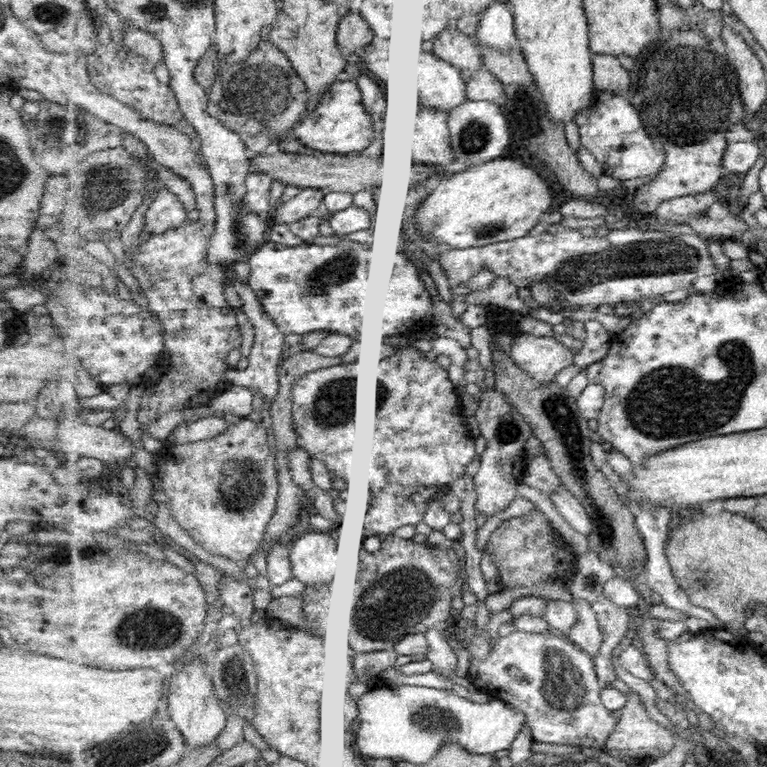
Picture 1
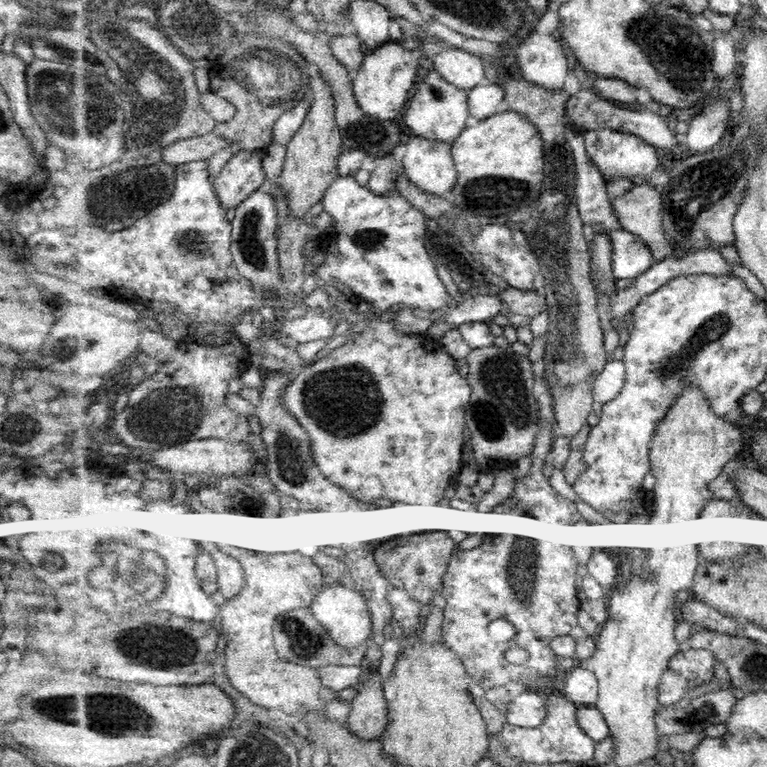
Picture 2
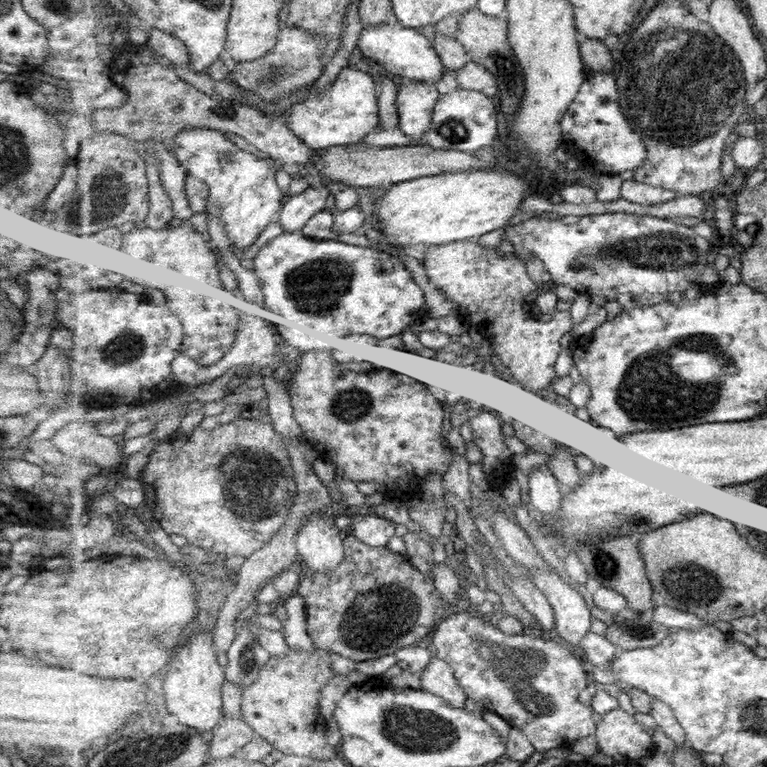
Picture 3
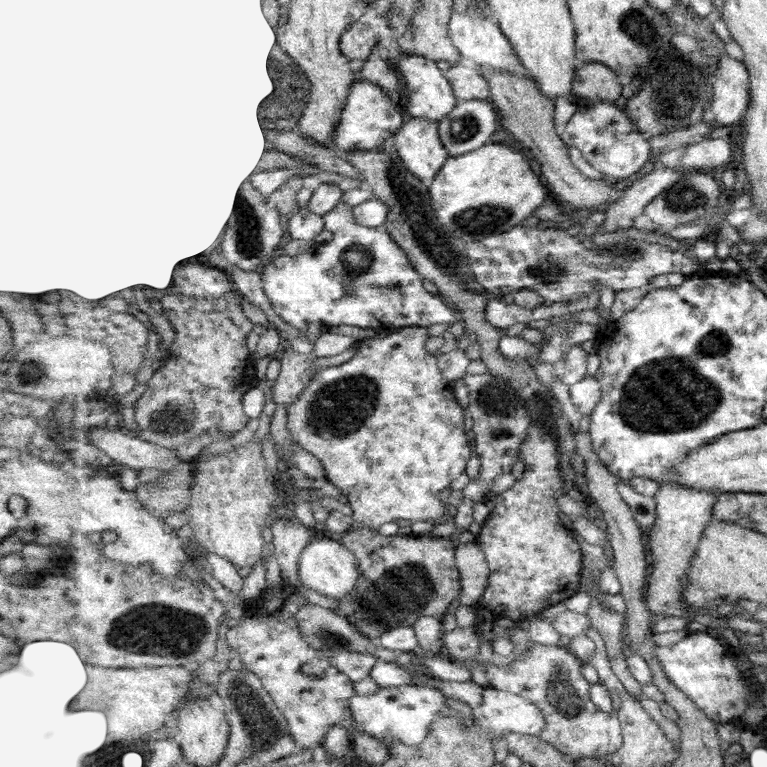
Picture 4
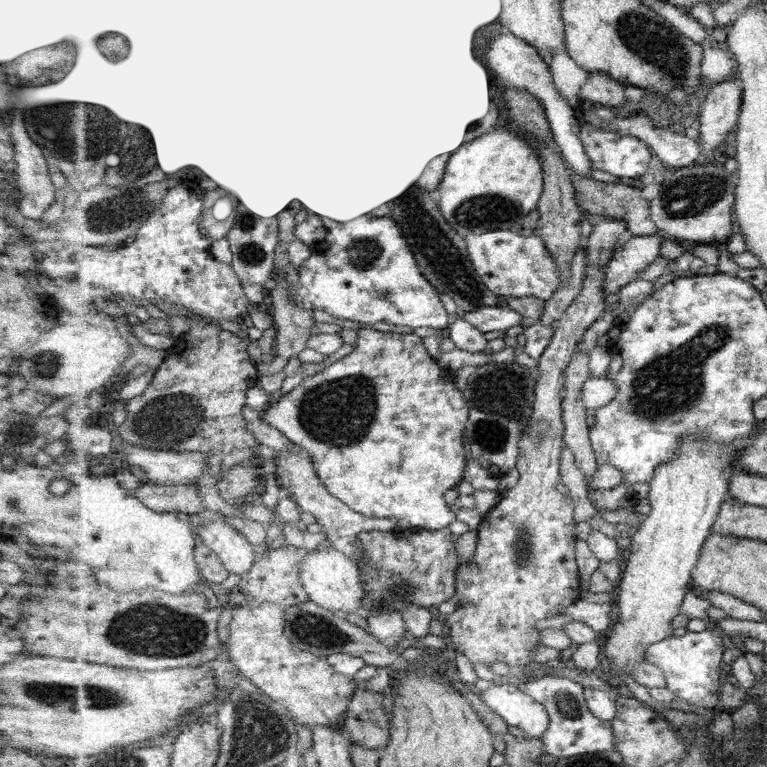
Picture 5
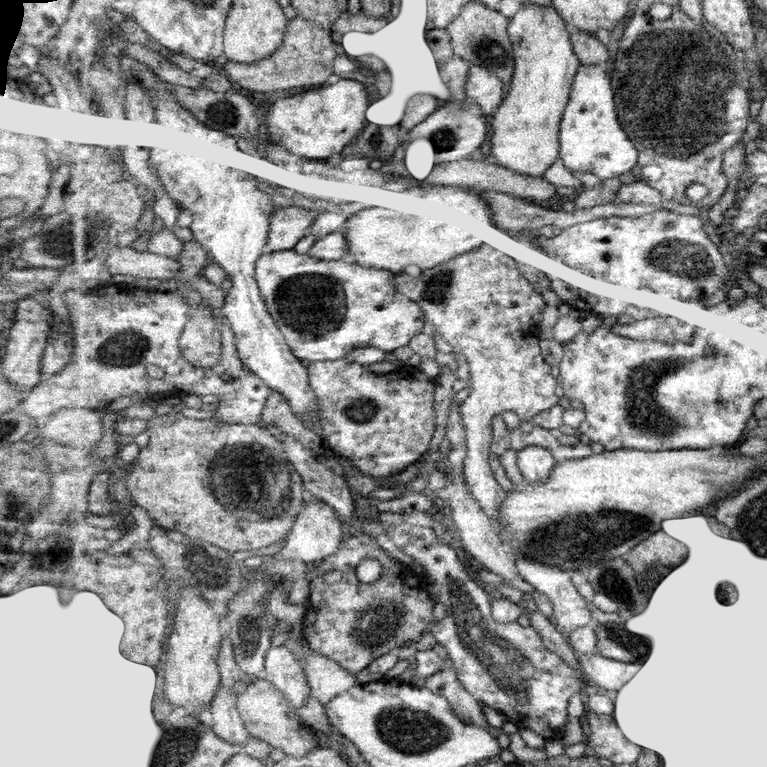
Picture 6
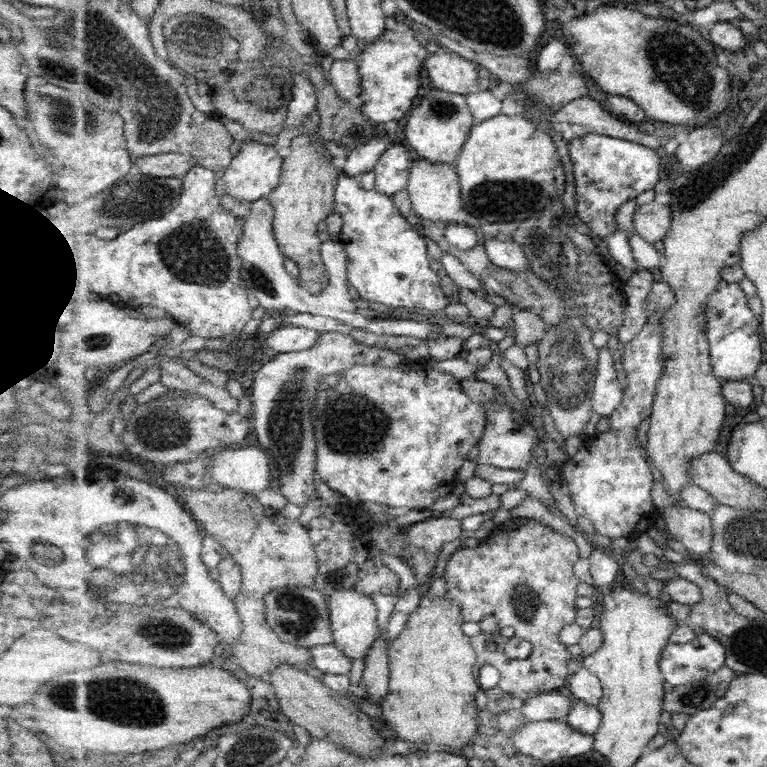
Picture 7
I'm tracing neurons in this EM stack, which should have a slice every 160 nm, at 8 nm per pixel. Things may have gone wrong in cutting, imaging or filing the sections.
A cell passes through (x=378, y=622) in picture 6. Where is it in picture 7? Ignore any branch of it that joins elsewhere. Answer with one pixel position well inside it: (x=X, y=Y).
(x=426, y=539)

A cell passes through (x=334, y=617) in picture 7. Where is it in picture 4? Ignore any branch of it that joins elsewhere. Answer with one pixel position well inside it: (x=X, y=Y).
(x=327, y=567)

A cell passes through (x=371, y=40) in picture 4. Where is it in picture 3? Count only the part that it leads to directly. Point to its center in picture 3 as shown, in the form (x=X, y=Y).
(x=376, y=8)

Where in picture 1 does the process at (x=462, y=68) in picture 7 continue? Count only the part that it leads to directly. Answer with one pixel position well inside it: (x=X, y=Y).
(x=484, y=86)

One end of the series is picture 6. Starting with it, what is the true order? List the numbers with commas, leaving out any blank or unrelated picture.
6, 3, 1, 4, 5, 2, 7

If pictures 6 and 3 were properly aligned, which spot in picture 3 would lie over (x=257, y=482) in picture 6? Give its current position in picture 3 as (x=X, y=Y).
(x=258, y=480)

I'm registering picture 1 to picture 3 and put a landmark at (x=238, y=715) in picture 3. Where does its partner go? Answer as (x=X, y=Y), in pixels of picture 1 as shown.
(x=231, y=709)

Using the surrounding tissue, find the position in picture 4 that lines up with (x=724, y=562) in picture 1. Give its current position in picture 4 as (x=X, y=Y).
(x=716, y=561)

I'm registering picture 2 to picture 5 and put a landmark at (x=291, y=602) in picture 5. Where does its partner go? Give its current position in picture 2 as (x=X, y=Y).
(x=290, y=619)

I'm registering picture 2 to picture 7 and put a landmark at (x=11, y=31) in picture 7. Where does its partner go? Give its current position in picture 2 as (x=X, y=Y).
(x=12, y=10)

